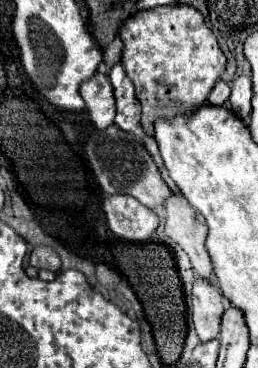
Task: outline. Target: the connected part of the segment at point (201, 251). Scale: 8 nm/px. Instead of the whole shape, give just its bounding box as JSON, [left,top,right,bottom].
[164,193,216,283]

